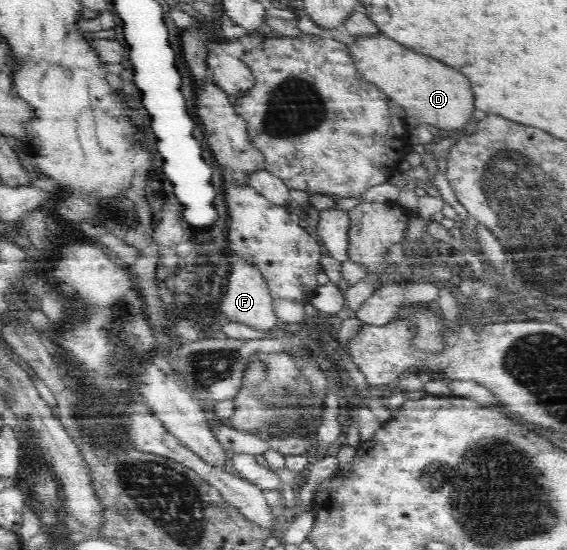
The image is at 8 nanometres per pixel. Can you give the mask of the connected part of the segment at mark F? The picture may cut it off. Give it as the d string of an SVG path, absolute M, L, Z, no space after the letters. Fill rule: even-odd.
M240 258L232 259L228 281L225 283L222 301L217 305L217 310L226 317L229 322L246 325L253 330L271 333L275 331L277 323L280 323L274 314L272 297L266 279L262 278L262 271L252 262L244 262Z

